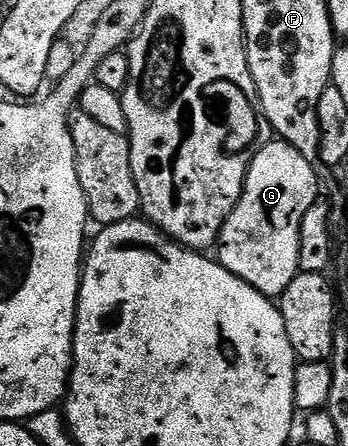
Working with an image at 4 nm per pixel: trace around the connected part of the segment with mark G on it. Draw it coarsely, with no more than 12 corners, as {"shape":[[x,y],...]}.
{"shape":[[282,139],[250,161],[218,263],[260,294],[296,278],[315,165]]}

